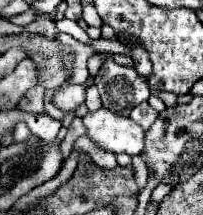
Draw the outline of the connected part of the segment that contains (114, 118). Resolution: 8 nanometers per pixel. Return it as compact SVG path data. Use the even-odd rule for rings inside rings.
M102 107L94 113L86 113L84 125L88 129L88 137L94 139L100 147L112 153L142 155L144 131L130 117L112 113L110 109Z

